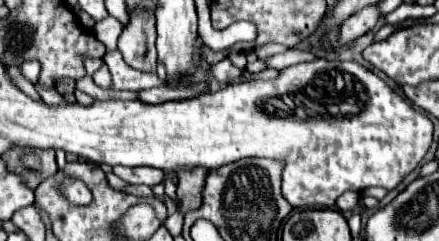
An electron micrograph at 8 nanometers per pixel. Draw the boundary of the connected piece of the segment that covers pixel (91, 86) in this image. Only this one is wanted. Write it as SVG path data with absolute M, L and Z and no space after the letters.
M84 76L82 79L76 82L76 88L84 91L88 95L94 98L94 100L108 100L108 99L118 99L118 100L136 100L136 92L132 91L112 91L109 89L102 89L98 87L91 76Z

